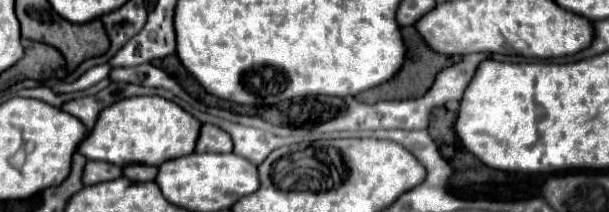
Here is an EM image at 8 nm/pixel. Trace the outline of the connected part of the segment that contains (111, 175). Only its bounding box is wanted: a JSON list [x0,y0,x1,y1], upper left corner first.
[82,160,122,186]

